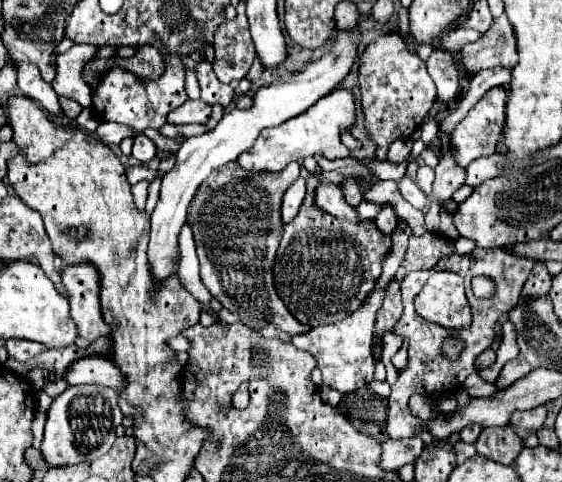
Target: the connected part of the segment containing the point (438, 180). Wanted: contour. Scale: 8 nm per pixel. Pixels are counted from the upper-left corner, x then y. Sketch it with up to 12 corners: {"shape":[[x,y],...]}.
{"shape":[[447,151],[435,167],[433,189],[427,195],[443,201],[463,185],[461,169]]}

